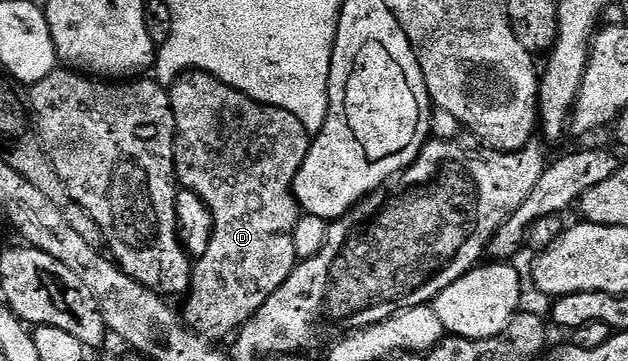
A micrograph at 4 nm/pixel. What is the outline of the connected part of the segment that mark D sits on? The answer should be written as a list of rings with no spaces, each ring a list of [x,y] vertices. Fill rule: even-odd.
[[[184,72],[173,84],[169,85],[168,91],[174,115],[174,174],[177,183],[185,191],[196,194],[205,202],[214,223],[212,246],[208,246],[208,254],[197,257],[192,268],[190,291],[185,297],[187,300],[184,320],[199,336],[204,336],[211,342],[222,342],[225,336],[233,337],[242,325],[247,324],[254,317],[254,313],[260,310],[260,306],[264,306],[264,302],[268,302],[268,298],[272,298],[272,294],[276,294],[276,290],[280,290],[280,286],[284,286],[284,282],[292,274],[294,267],[300,263],[294,245],[294,231],[300,219],[298,199],[294,197],[294,179],[308,154],[312,134],[306,129],[304,122],[300,122],[300,118],[296,118],[296,114],[288,114],[288,110],[261,104],[248,94],[228,86],[223,80],[217,80],[215,76],[207,72]]]

